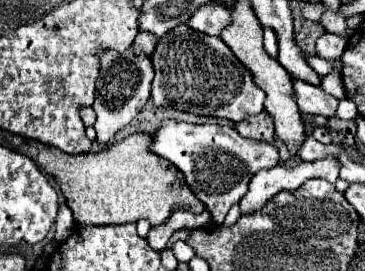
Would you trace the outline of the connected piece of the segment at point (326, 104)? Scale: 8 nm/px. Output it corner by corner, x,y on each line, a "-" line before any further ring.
298,78
294,82
294,92
296,92
296,102
302,114
320,114
324,118
334,118
336,108
338,108
338,98
326,94
320,86
312,86
308,82
302,82

